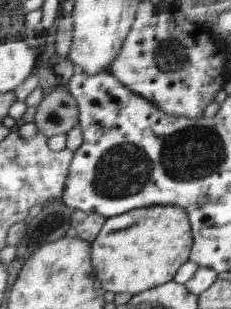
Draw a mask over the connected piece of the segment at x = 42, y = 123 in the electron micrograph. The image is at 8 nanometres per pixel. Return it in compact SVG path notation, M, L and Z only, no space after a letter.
M54 87L37 106L34 124L43 136L52 138L67 134L79 125L79 108L76 99L64 87Z

